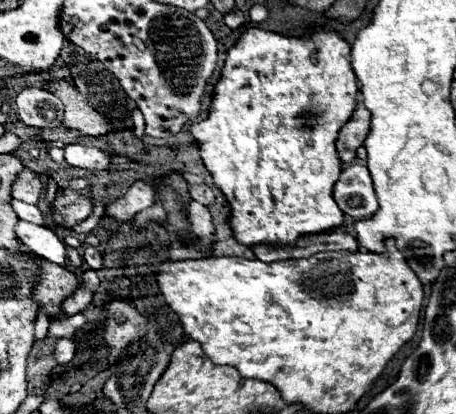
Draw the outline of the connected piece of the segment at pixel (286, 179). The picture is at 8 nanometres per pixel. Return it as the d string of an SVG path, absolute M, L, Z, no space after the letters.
M326 26L314 28L314 32L304 34L304 36L286 36L286 34L278 34L278 32L270 32L270 30L262 30L262 28L246 28L240 34L238 42L226 50L226 62L224 62L218 82L214 84L214 94L210 100L208 116L200 122L192 122L188 128L200 148L200 158L202 158L204 166L208 168L208 172L214 178L214 184L222 190L222 194L226 196L226 200L230 204L228 224L234 232L234 238L240 244L244 244L248 248L258 246L258 244L294 244L300 236L330 232L344 224L344 212L334 202L332 190L334 190L334 184L342 172L342 164L336 154L336 138L338 138L340 128L350 120L350 116L356 108L356 102L358 102L358 94L360 94L358 78L354 76L352 64L348 60L350 52L352 52L352 48L350 48L344 32L332 30Z

